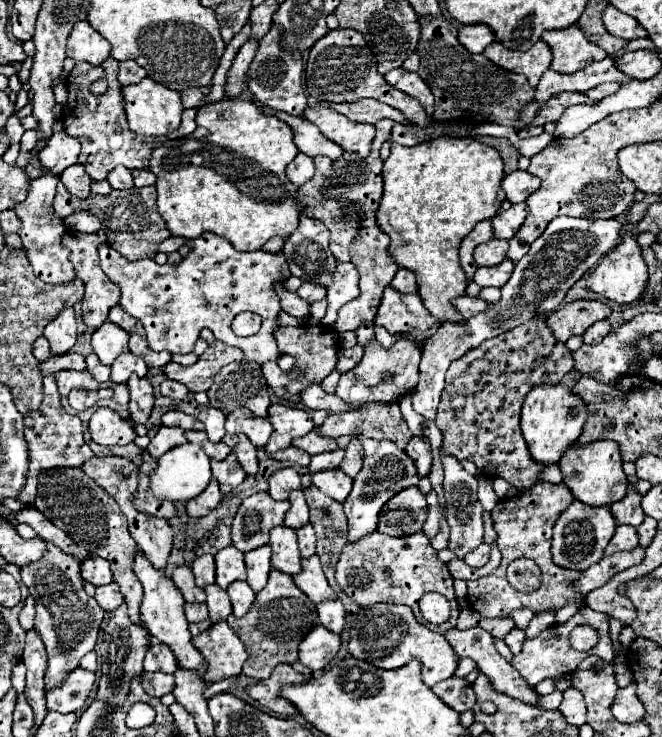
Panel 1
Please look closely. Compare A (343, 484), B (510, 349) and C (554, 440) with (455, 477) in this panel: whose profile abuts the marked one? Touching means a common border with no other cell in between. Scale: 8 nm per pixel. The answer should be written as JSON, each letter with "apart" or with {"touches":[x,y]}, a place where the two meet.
{"A":"apart","B":{"touches":[451,454]},"C":"apart"}

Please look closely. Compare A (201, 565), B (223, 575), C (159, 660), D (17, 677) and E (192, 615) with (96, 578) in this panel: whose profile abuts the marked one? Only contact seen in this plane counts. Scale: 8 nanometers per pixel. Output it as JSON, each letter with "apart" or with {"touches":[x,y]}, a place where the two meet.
{"A":"apart","B":"apart","C":"apart","D":"apart","E":"apart"}

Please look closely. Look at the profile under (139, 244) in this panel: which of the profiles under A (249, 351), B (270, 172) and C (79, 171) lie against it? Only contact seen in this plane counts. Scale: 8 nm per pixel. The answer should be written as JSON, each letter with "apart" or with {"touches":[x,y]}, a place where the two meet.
{"A":{"touches":[123,255]},"B":{"touches":[159,212]},"C":{"touches":[72,193]}}

